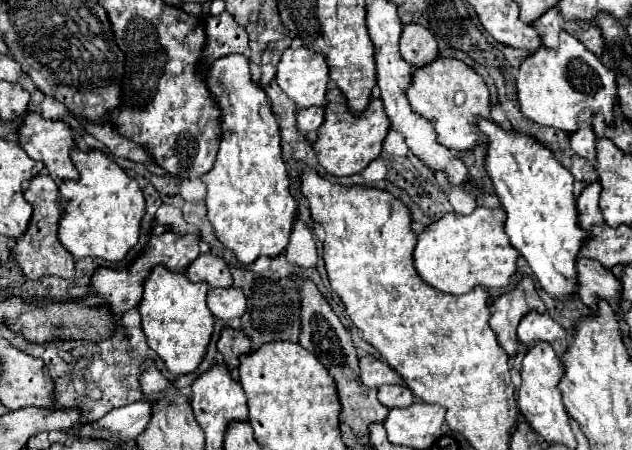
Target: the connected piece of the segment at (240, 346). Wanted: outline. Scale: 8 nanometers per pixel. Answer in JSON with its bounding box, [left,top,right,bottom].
[218,328,250,380]

